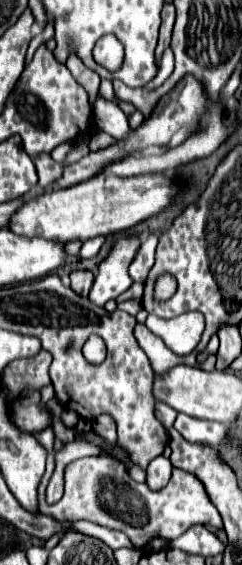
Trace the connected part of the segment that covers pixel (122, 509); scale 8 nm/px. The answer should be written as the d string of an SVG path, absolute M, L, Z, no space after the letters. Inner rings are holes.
M50 428L36 434L36 438L42 442L42 446L48 448L48 460L44 478L38 488L38 510L42 514L52 516L56 522L74 522L74 520L90 520L94 524L106 526L110 530L124 532L134 546L146 546L152 538L164 536L168 540L174 540L182 536L190 526L194 524L210 524L214 528L222 528L222 518L214 504L210 502L204 484L190 472L174 468L170 482L154 492L148 488L148 484L138 484L130 478L128 468L124 462L110 458L110 456L96 456L96 458L80 458L66 466L64 470L64 496L56 504L46 504L44 492L55 468L54 463L54 432Z

